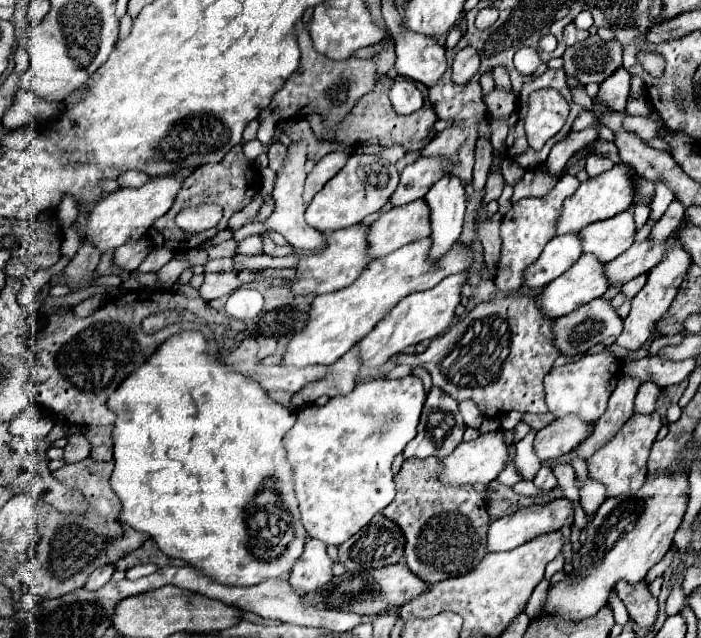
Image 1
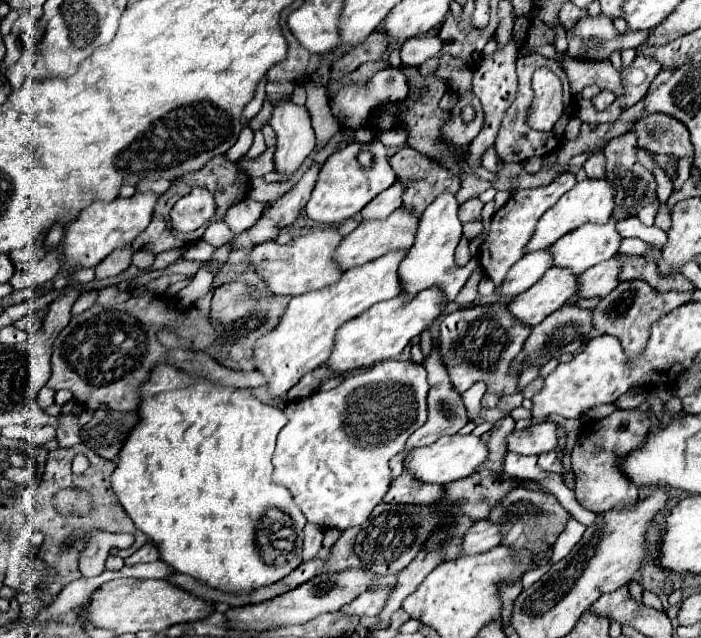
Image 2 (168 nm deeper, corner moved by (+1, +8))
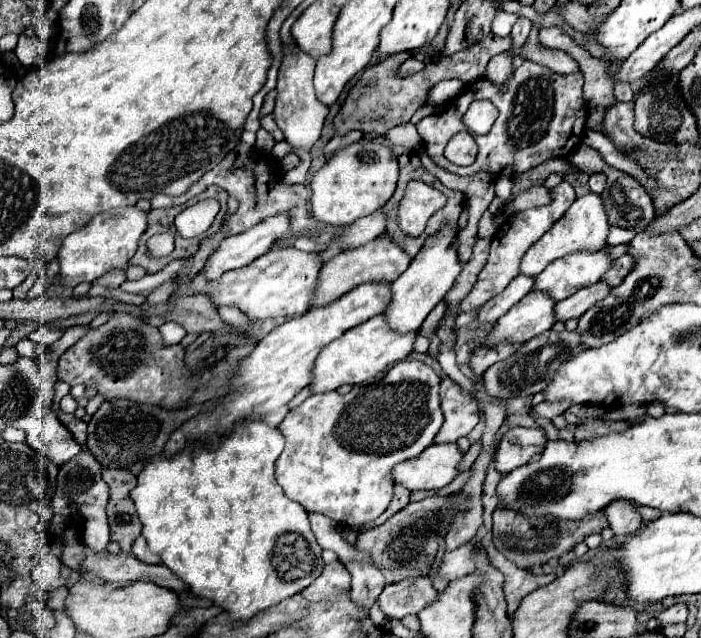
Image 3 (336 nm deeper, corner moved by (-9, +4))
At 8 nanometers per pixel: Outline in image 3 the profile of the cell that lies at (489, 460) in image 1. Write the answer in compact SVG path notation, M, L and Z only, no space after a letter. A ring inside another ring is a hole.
M431 444L419 456L399 462L391 470L391 476L395 484L401 484L409 492L437 490L457 476L461 456L457 444Z

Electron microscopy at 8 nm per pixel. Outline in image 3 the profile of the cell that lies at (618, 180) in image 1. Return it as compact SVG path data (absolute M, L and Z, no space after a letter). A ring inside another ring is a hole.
M585 194L581 198L577 198L573 202L573 206L563 214L563 218L559 222L555 222L555 226L551 226L551 230L539 238L539 242L535 246L531 246L531 250L527 250L527 254L523 256L523 262L519 266L519 274L523 276L537 276L539 272L545 270L547 264L551 264L557 258L563 258L567 254L575 254L579 250L587 250L587 252L595 252L601 250L605 246L605 238L609 232L609 222L607 222L607 214L603 210L603 200L597 194Z

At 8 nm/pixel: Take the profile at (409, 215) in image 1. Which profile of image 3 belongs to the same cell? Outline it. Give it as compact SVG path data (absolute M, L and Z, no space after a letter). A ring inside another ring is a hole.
M375 238L355 250L343 250L335 258L325 262L323 270L319 270L319 290L315 290L315 302L311 306L327 306L331 304L331 300L341 298L343 294L365 282L393 282L407 270L409 262L411 258L397 244L385 238Z

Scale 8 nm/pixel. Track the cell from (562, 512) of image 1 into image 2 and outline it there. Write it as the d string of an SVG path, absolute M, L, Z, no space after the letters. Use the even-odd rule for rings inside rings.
M487 518L475 522L463 540L463 554L481 554L501 544L501 528Z

